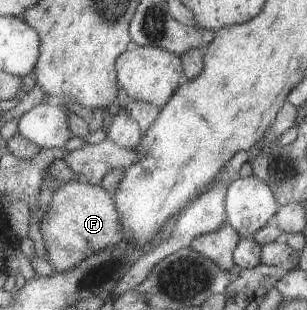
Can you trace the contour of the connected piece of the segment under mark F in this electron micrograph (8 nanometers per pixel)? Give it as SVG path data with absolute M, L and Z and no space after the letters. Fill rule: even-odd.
M76 178L63 182L52 193L48 210L42 215L39 226L48 263L57 272L64 272L98 251L117 246L124 239L119 223L112 198L99 185Z

